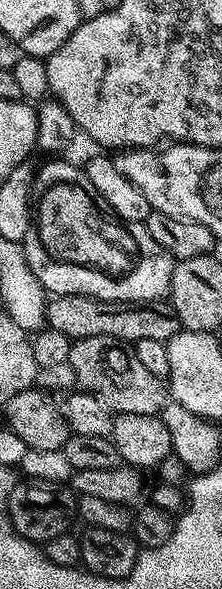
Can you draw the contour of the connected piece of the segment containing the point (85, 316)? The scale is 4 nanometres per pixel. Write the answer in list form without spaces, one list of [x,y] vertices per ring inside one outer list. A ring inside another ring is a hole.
[[[52,295],[46,301],[46,327],[61,330],[73,342],[81,338],[108,336],[124,342],[141,338],[169,341],[181,330],[177,314],[166,299],[141,304],[124,304],[118,300],[94,300],[91,296]]]

